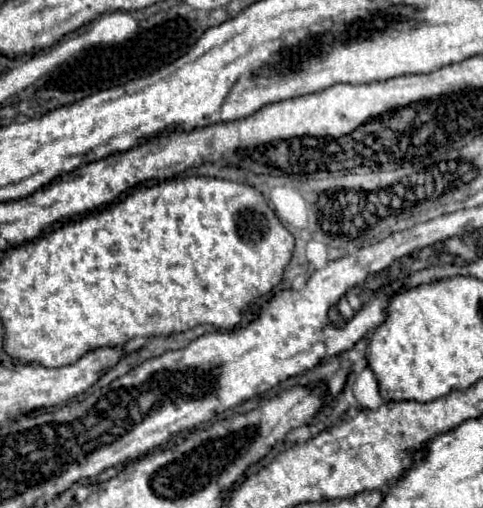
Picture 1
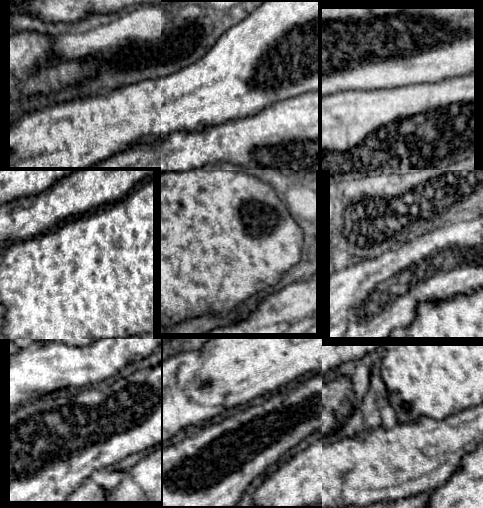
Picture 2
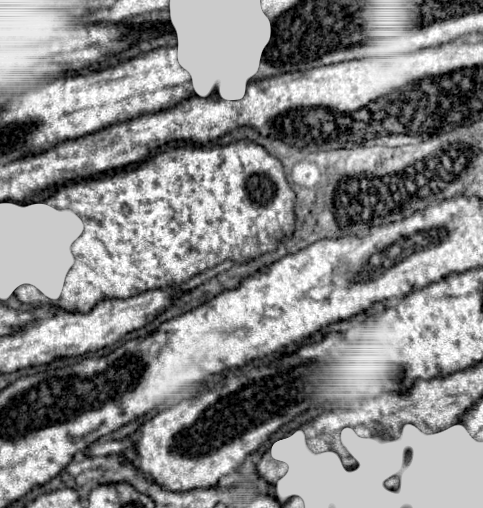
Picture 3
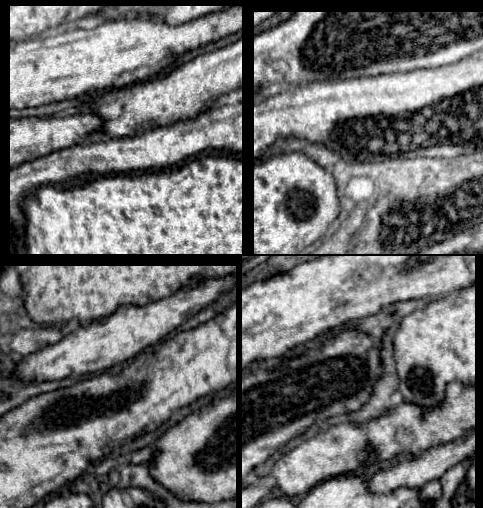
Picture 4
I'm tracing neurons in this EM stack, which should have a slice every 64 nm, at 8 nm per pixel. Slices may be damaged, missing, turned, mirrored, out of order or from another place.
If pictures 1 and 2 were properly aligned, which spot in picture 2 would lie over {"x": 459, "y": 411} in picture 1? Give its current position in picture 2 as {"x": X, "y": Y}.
{"x": 476, "y": 429}

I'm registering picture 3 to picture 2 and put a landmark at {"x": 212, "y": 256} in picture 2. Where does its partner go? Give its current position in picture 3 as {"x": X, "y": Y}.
{"x": 221, "y": 228}

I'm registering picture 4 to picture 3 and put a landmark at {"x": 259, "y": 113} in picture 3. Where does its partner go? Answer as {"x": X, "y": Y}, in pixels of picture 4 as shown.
{"x": 302, "y": 126}

